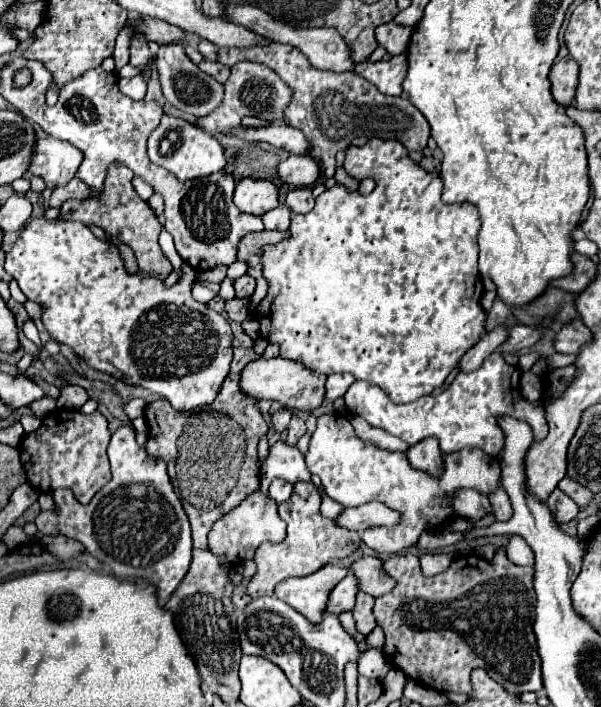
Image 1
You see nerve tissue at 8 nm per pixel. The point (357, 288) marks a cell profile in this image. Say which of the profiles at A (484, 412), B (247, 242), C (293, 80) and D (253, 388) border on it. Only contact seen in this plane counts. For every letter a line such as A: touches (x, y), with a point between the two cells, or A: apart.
A: touches (387, 394)
B: touches (265, 246)
C: touches (391, 138)
D: touches (303, 365)

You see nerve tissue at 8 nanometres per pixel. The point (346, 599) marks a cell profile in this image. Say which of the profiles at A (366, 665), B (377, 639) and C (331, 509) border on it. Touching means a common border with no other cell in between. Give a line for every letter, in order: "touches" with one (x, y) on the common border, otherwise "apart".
A: apart
B: apart
C: apart

